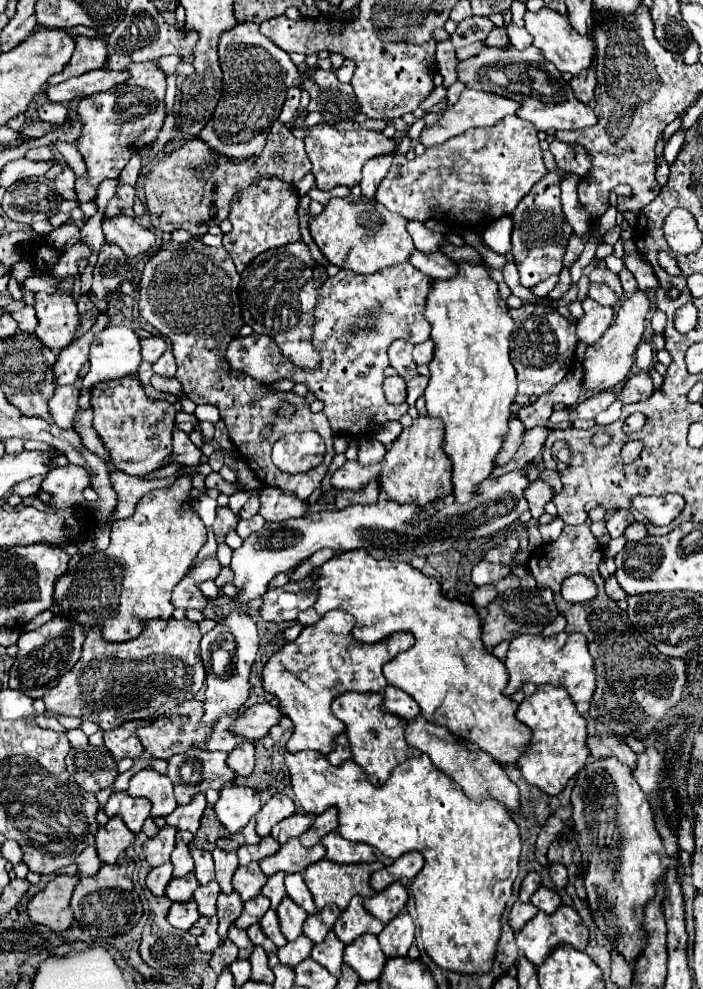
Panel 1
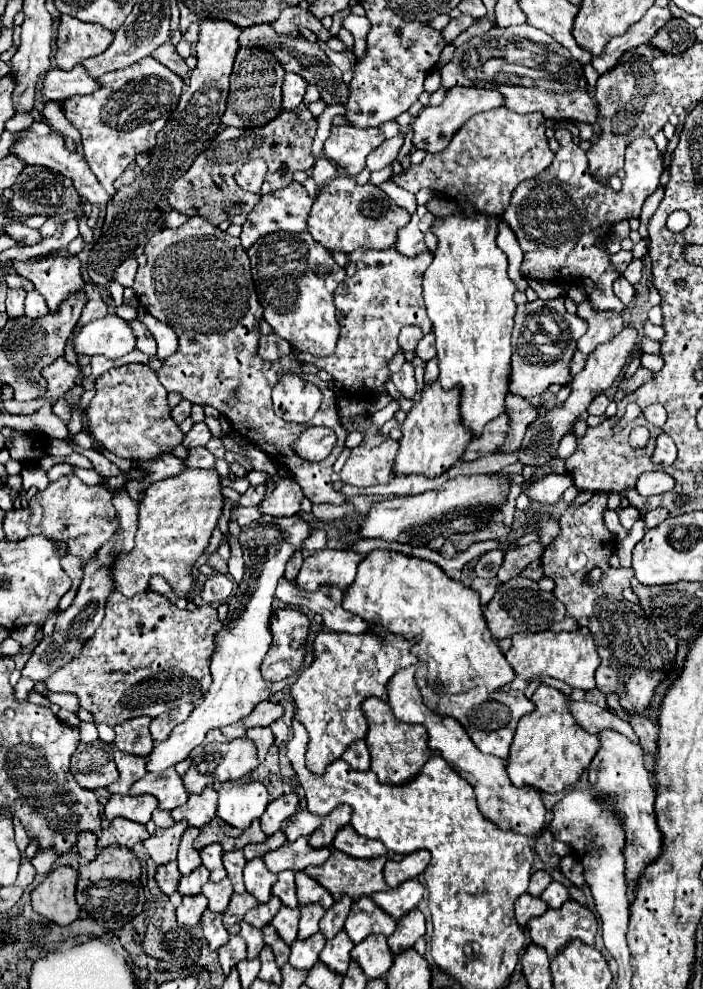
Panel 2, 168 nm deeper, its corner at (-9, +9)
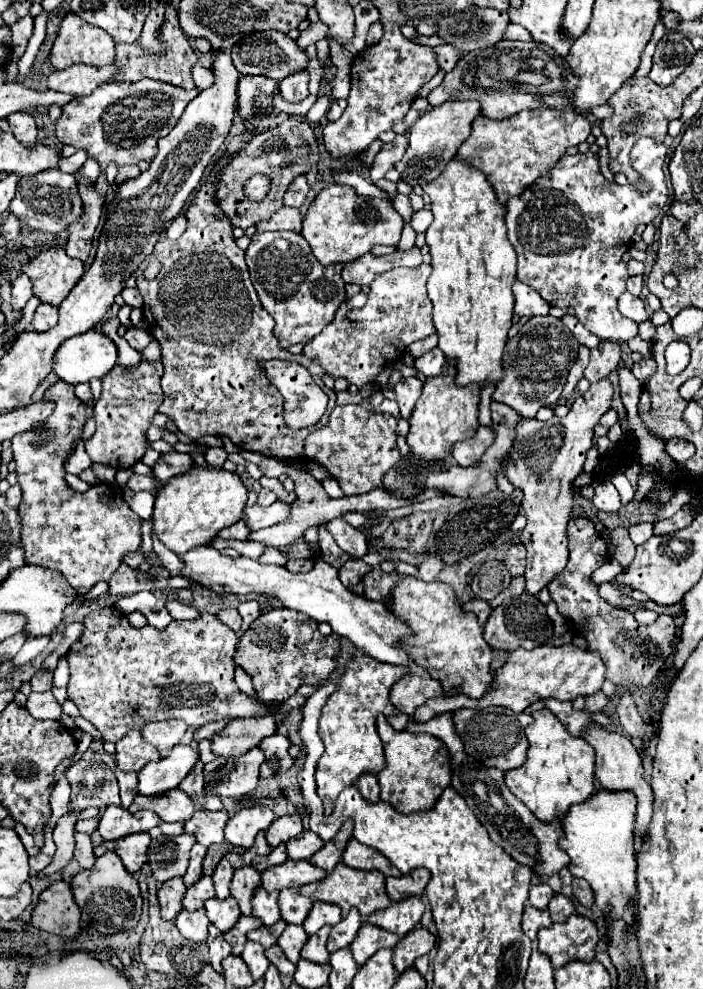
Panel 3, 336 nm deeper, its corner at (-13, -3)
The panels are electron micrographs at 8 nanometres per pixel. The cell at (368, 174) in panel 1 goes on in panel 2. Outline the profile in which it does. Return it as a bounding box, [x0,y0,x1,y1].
[367,132,405,172]

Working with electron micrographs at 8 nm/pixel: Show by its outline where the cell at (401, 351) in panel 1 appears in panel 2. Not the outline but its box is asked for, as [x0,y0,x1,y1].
[399,326,423,352]

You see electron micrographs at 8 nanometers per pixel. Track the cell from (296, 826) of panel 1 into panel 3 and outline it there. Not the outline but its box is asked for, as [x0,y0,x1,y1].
[287,830,323,860]

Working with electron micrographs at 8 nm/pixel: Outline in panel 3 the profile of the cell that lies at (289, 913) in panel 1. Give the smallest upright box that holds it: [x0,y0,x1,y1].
[301,926,331,964]

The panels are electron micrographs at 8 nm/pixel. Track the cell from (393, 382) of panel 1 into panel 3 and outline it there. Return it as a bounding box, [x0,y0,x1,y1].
[393,376,423,420]

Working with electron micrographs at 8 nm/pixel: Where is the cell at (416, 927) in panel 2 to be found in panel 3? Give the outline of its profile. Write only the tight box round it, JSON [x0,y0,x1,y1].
[393,926,437,972]

